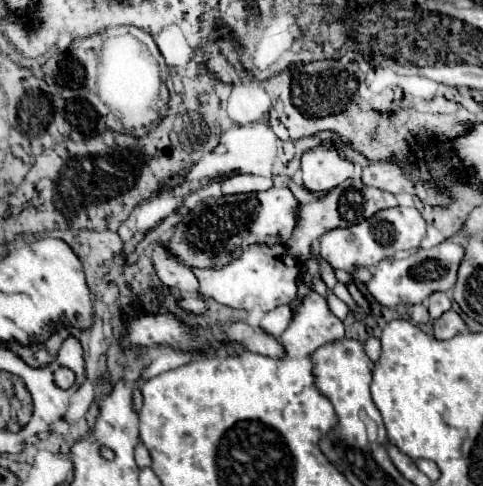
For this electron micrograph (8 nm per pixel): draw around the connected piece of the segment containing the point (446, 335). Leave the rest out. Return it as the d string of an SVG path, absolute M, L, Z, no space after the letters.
M447 311L443 313L437 321L435 321L435 339L451 339L457 333L465 333L467 325L463 323L463 319L455 313L455 311Z

